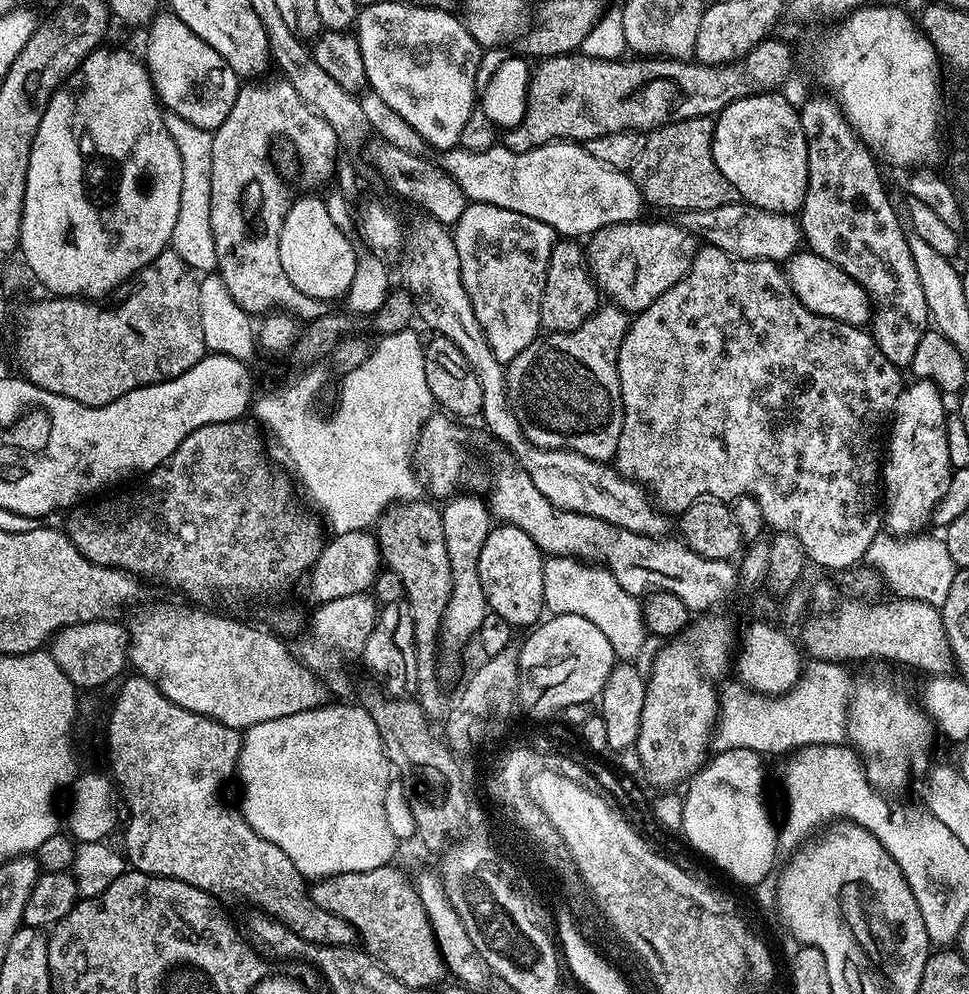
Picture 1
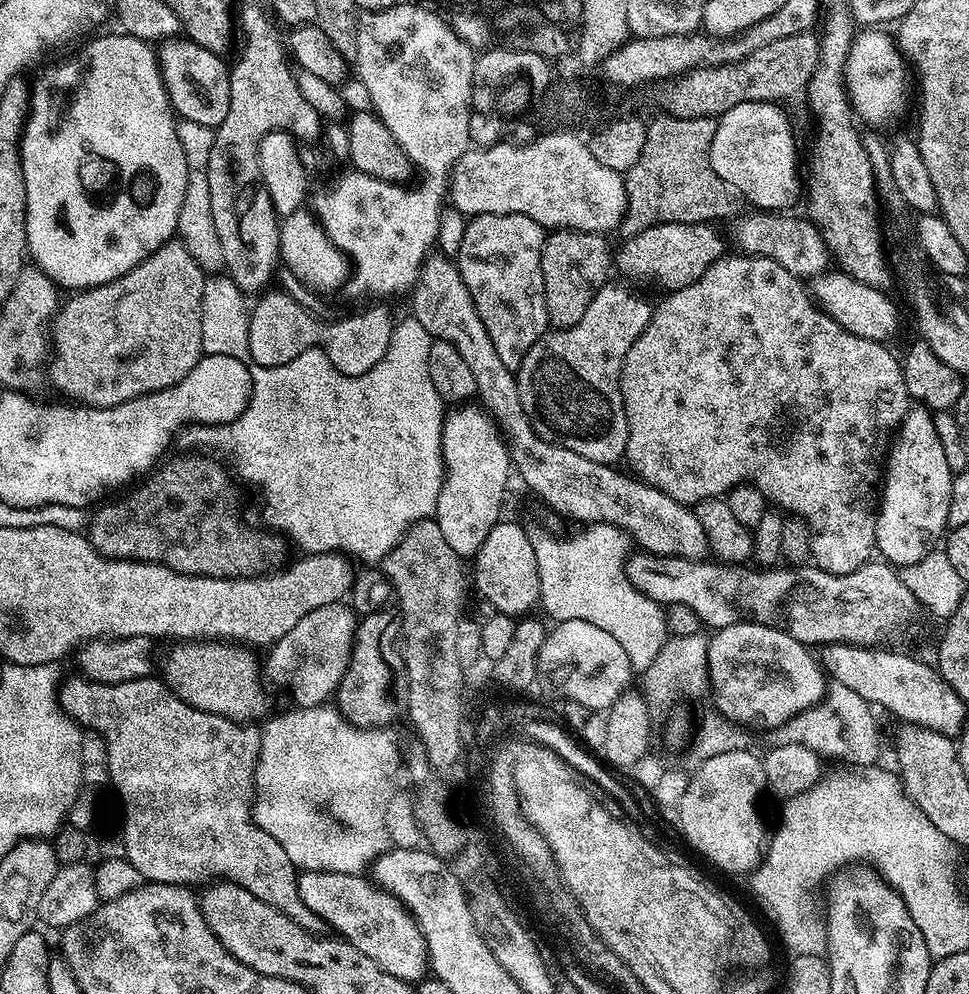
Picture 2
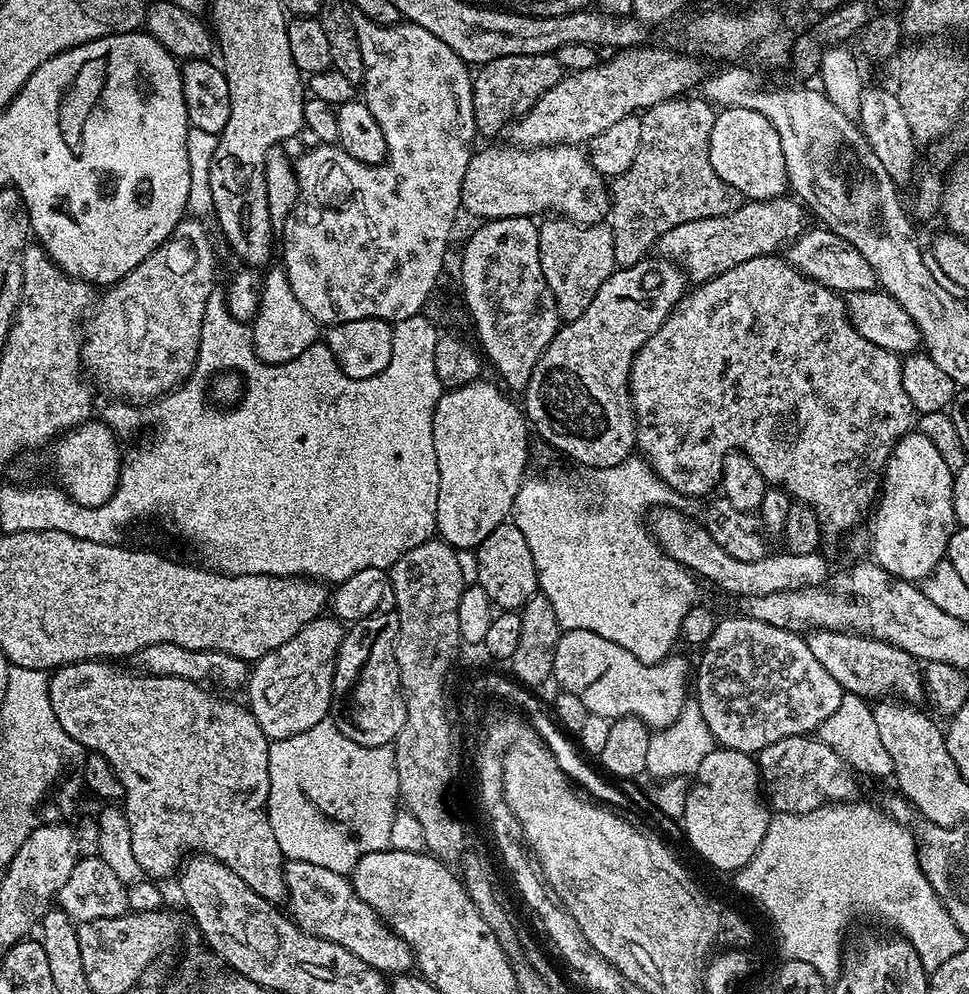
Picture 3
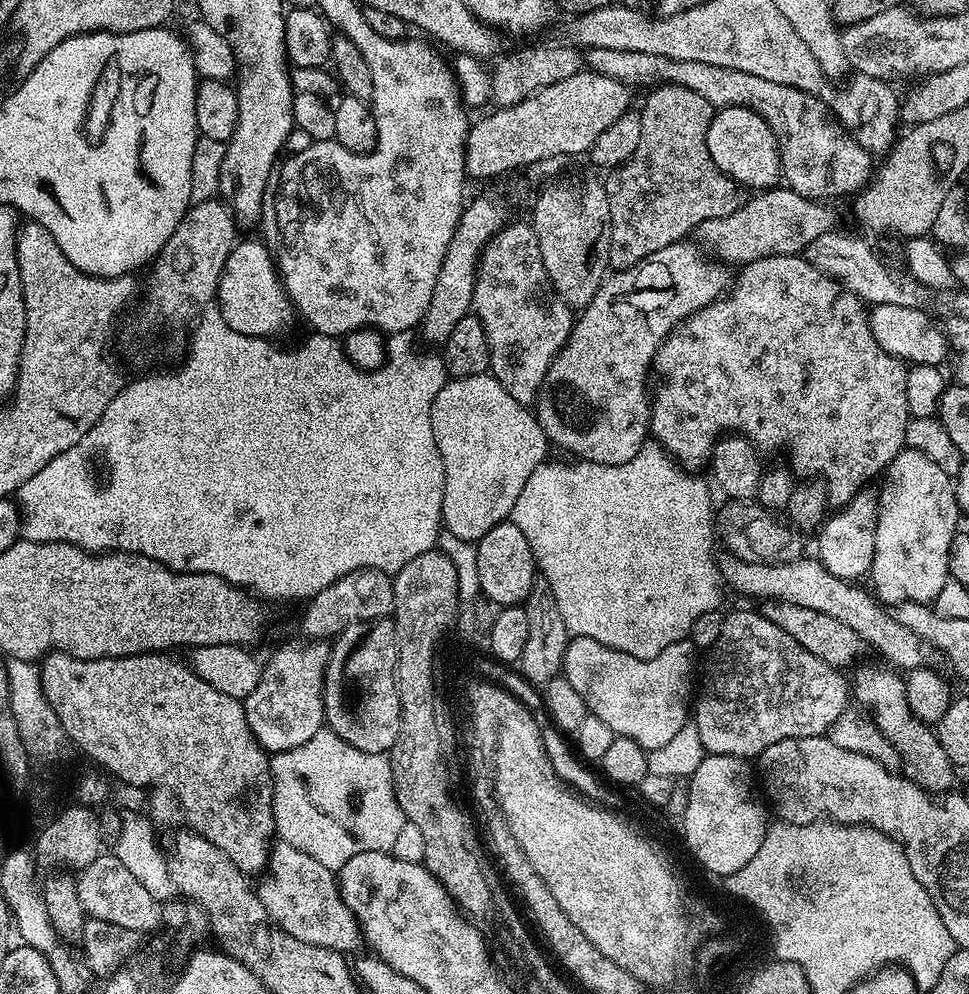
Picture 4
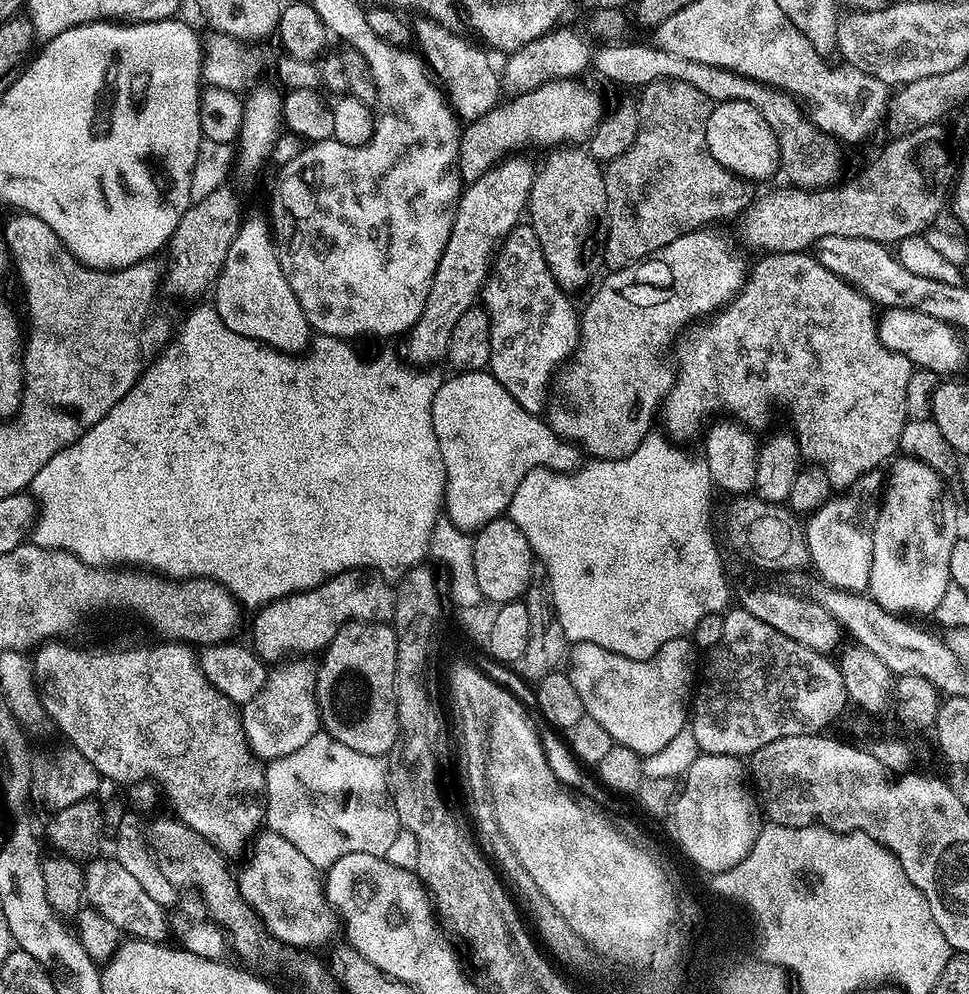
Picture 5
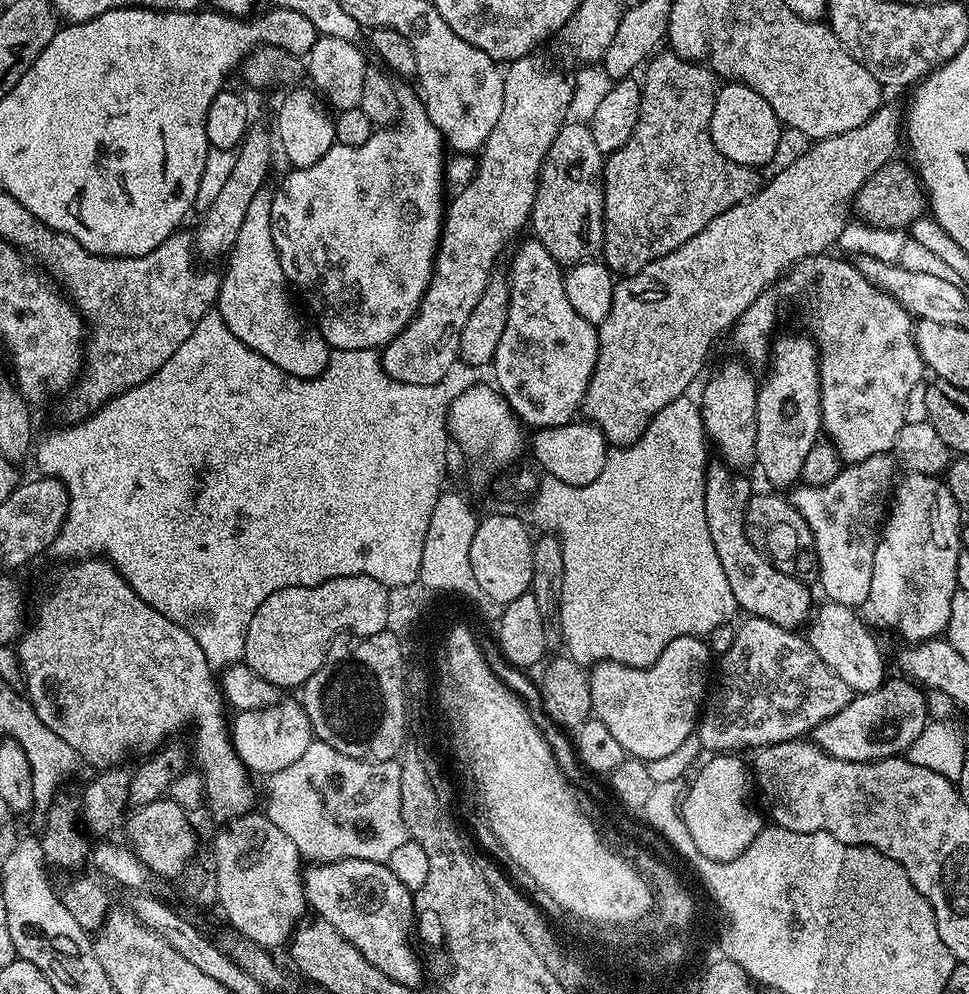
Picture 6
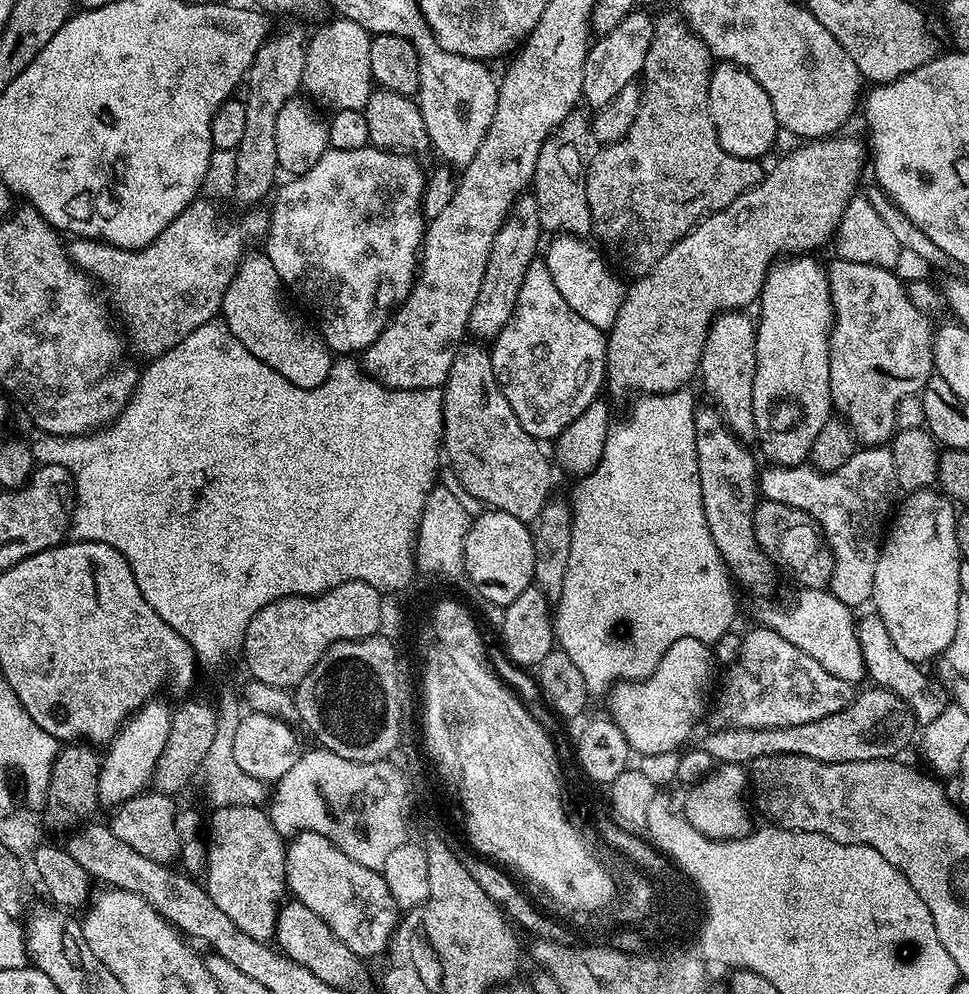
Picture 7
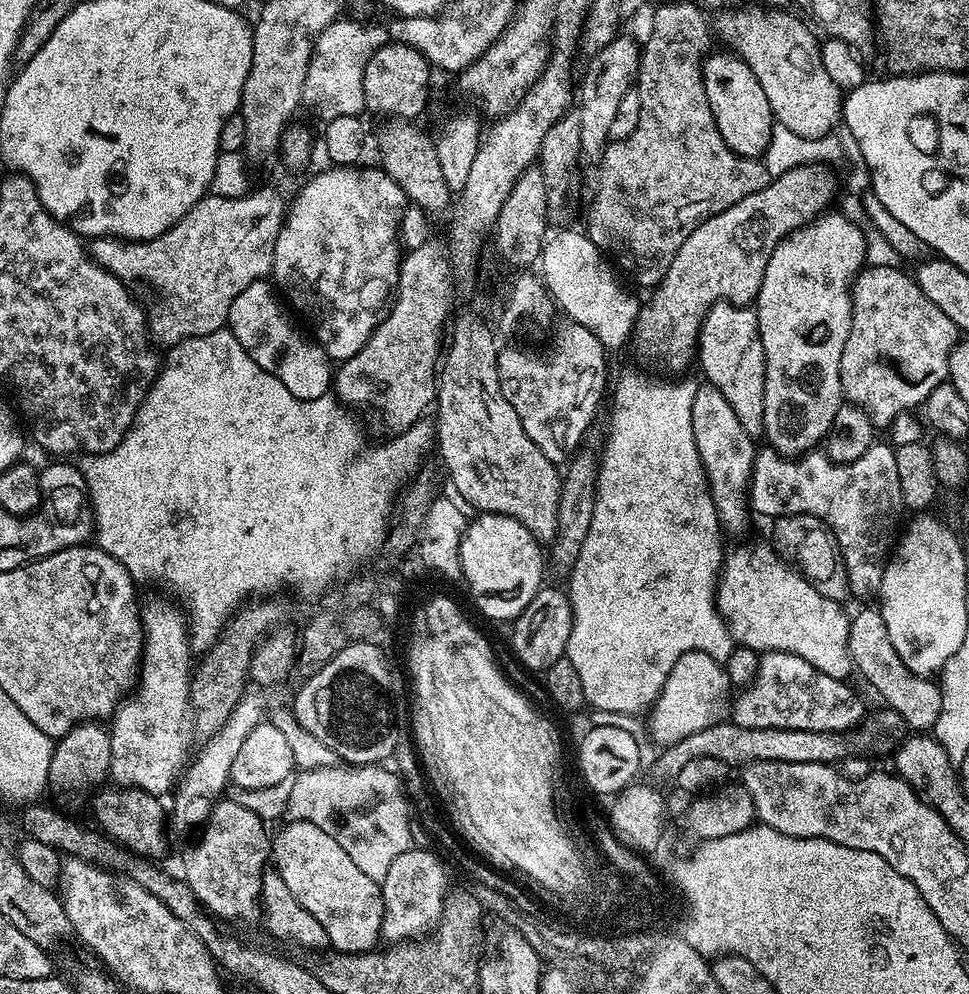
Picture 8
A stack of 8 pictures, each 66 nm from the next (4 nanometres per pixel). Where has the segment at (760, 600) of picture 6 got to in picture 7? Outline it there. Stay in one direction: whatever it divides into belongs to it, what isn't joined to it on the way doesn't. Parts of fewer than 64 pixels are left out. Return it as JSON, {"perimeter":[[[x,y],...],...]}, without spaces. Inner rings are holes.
{"perimeter":[[[714,406],[697,407],[694,414],[696,431],[696,453],[698,454],[698,482],[702,486],[702,506],[706,510],[706,524],[718,546],[718,554],[724,559],[724,565],[735,583],[748,592],[768,592],[776,584],[777,569],[768,555],[760,549],[754,534],[754,514],[758,503],[758,467],[747,443],[737,438],[728,428],[728,423]]]}

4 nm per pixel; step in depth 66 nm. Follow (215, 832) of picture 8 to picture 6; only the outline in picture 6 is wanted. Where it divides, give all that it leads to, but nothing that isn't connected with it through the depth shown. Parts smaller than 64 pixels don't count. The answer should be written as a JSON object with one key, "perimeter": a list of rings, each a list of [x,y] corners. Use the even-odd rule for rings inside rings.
{"perimeter":[[[253,810],[240,816],[236,820],[227,821],[226,826],[216,836],[212,844],[211,855],[214,857],[216,872],[218,908],[228,915],[235,931],[245,940],[249,940],[259,948],[275,950],[279,944],[287,945],[291,941],[293,932],[305,919],[309,911],[308,898],[304,893],[304,872],[300,851],[274,826],[274,822],[267,814]]]}

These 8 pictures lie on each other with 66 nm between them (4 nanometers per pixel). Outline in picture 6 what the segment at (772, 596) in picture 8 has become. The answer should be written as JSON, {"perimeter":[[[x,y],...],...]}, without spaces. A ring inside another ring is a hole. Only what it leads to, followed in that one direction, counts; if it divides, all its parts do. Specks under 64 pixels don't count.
{"perimeter":[[[824,602],[824,605],[815,609],[810,623],[806,628],[806,639],[808,645],[846,682],[846,686],[852,689],[853,693],[873,692],[879,688],[886,679],[884,673],[884,656],[876,645],[867,626],[860,621],[860,612],[855,608],[847,608],[841,604]]]}

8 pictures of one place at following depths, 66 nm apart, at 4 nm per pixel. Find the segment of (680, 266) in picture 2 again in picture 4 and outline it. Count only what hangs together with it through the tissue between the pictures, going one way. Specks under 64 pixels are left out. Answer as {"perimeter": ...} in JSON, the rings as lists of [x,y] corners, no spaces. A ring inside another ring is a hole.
{"perimeter":[[[773,186],[749,195],[734,214],[702,222],[698,229],[699,243],[715,259],[729,266],[743,266],[771,256],[795,256],[803,253],[814,238],[837,227],[836,212],[828,204],[831,203],[806,198],[787,186]]]}

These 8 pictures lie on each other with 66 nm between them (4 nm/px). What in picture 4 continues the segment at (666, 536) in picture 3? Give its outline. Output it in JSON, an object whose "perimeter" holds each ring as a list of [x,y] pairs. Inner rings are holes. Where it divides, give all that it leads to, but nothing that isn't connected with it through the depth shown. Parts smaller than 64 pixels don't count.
{"perimeter":[[[724,552],[717,557],[717,568],[720,571],[721,581],[736,592],[742,592],[746,596],[756,596],[758,600],[773,599],[793,602],[798,606],[807,606],[811,609],[820,609],[823,613],[836,617],[840,622],[845,622],[856,634],[863,638],[864,642],[872,649],[876,648],[897,669],[904,668],[911,671],[914,668],[923,667],[929,660],[930,649],[924,641],[920,640],[912,630],[899,623],[895,615],[892,615],[870,592],[869,594],[860,589],[859,585],[849,581],[838,579],[836,575],[830,574],[821,561],[814,556],[803,556],[789,563],[766,564],[748,563],[738,559],[731,553]]]}

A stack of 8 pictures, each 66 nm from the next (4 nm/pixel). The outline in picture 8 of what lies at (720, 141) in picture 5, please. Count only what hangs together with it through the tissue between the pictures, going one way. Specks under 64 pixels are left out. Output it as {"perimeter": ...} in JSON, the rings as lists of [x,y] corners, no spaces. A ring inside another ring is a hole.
{"perimeter":[[[728,50],[714,52],[704,58],[704,85],[718,134],[722,134],[726,146],[730,146],[730,150],[734,150],[739,156],[763,157],[774,125],[766,93],[742,56]]]}

